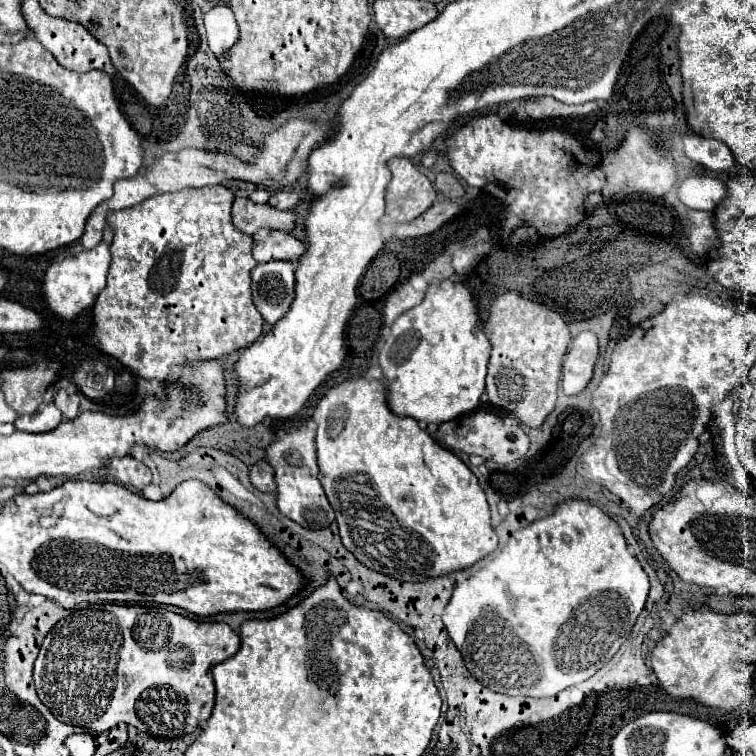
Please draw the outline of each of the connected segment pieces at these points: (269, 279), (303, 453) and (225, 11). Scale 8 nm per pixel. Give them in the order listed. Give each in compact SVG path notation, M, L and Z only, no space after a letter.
M271 261L253 269L253 303L263 321L275 325L295 297L295 263Z
M297 429L287 433L285 437L273 441L267 447L267 461L275 471L277 483L277 509L289 517L291 521L299 523L305 529L325 529L333 523L335 513L325 497L325 491L317 479L317 455L315 455L315 431L311 429Z
M215 5L209 13L205 13L205 29L209 49L217 59L221 59L239 41L239 29L227 5Z

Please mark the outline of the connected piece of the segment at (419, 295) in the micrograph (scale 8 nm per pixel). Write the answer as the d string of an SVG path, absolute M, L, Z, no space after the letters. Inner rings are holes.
M409 283L401 285L399 289L395 289L385 303L385 323L391 325L403 311L419 305L425 297L425 291L415 291Z

